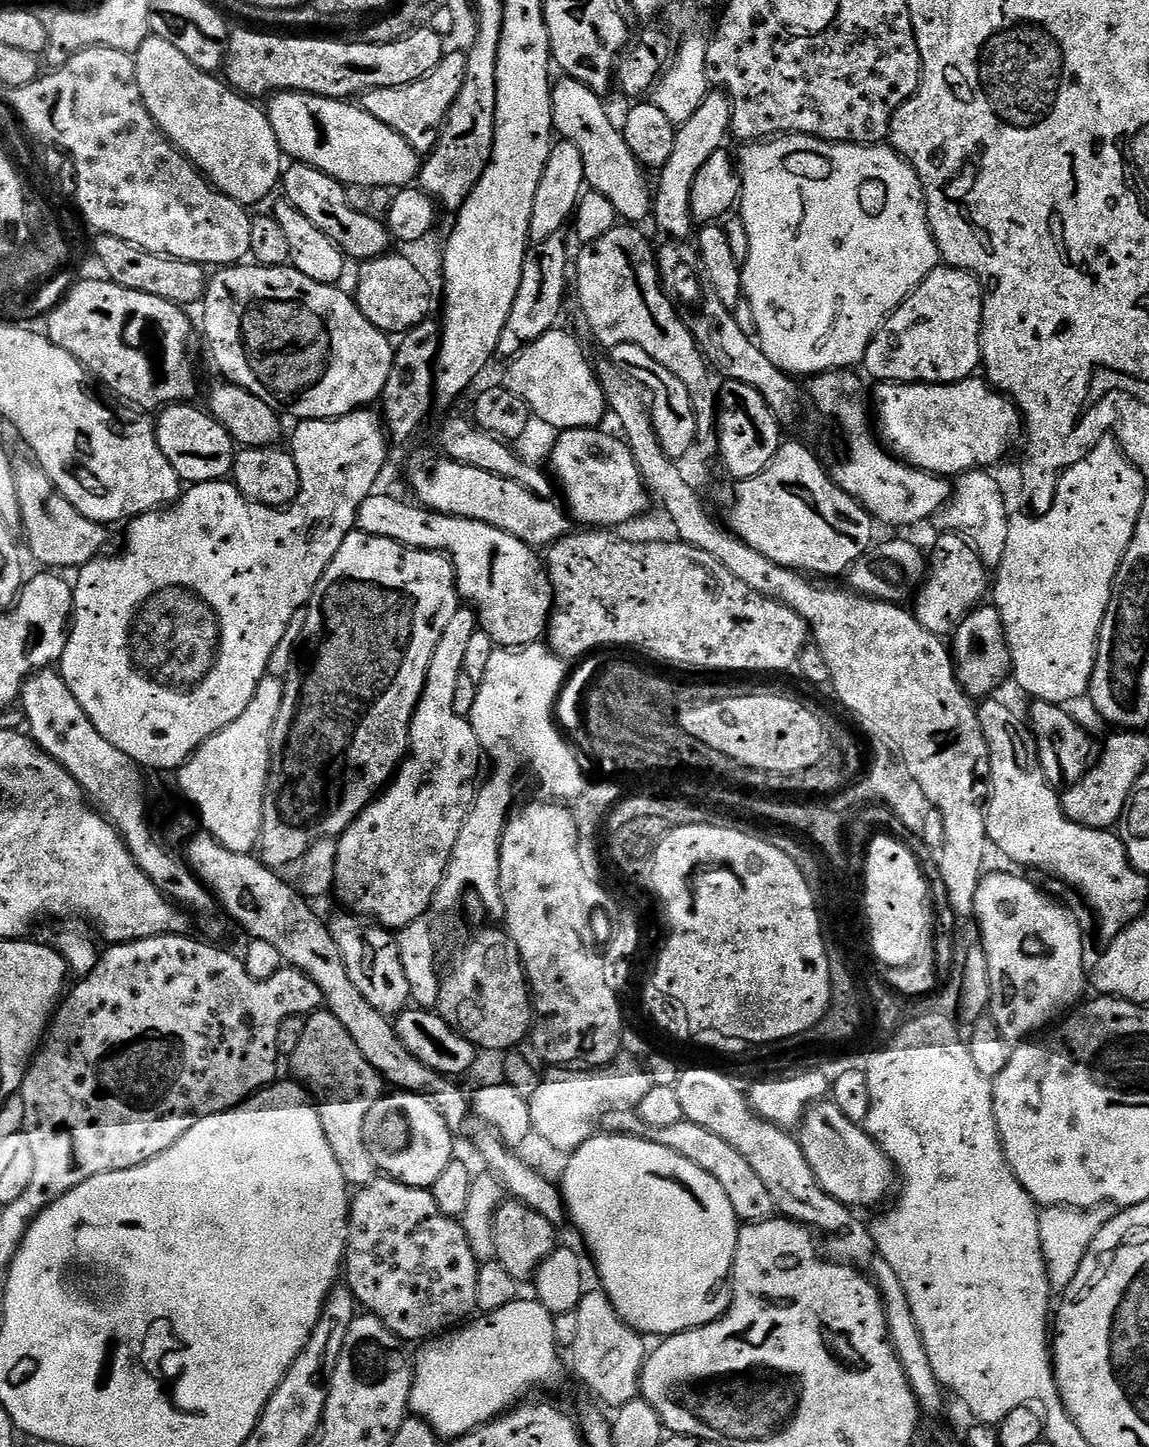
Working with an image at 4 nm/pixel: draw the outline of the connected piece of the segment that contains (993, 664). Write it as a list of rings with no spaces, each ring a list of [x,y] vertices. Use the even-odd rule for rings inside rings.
[[[981,606],[968,615],[956,627],[956,631],[952,633],[950,651],[952,653],[952,663],[956,670],[956,678],[969,697],[991,697],[995,693],[992,691],[1004,679],[1006,681],[1009,679],[1012,659],[1010,658],[1002,618],[995,606]]]

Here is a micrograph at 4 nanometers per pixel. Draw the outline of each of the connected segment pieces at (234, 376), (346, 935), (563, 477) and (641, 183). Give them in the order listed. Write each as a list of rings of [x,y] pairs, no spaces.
[[[224,266],[211,273],[208,289],[204,292],[202,307],[204,307],[204,336],[208,339],[208,348],[212,351],[212,360],[221,372],[223,379],[229,384],[242,386],[254,398],[262,398],[266,406],[270,406],[277,414],[285,417],[293,416],[293,421],[301,420],[333,420],[351,412],[358,412],[375,405],[379,401],[382,390],[386,386],[386,378],[390,378],[390,370],[394,366],[396,349],[388,333],[374,326],[362,314],[351,295],[343,292],[343,287],[335,284],[319,284],[314,278],[306,278],[296,268],[265,268],[263,266]]]
[[[340,914],[330,920],[332,937],[344,959],[350,982],[383,1016],[395,1018],[409,1007],[412,995],[410,984],[406,982],[406,970],[402,970],[400,951],[396,936],[389,929],[381,928],[372,922],[365,922],[351,914]]]
[[[596,428],[563,429],[552,450],[550,472],[559,491],[560,488],[564,491],[563,503],[577,525],[592,530],[616,530],[627,520],[647,513],[650,497],[627,443],[600,431]]]
[[[560,78],[560,80],[557,79],[552,85],[552,127],[557,133],[559,133],[561,137],[563,137],[563,139],[574,142],[574,146],[578,146],[578,154],[582,154],[582,166],[584,167],[585,185],[587,185],[587,187],[591,189],[591,191],[597,192],[598,194],[602,195],[603,198],[608,198],[611,205],[614,206],[617,217],[619,217],[621,221],[640,222],[636,220],[644,219],[647,221],[652,215],[652,201],[654,199],[654,192],[653,189],[650,187],[650,180],[648,184],[647,178],[644,177],[644,175],[646,175],[645,169],[634,158],[634,154],[630,150],[630,146],[626,146],[626,138],[624,137],[623,131],[621,131],[621,129],[618,127],[617,121],[616,124],[614,121],[612,121],[612,116],[610,113],[607,112],[606,109],[604,109],[603,102],[604,100],[602,99],[602,96],[592,90],[590,86],[586,86],[580,81],[571,80],[569,78]]]

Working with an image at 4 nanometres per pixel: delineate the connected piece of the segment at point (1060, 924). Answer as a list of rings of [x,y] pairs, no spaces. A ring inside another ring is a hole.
[[[991,872],[981,876],[978,894],[974,896],[974,921],[980,927],[978,944],[984,950],[990,972],[990,1018],[1007,1040],[1024,1042],[1036,1034],[1031,1032],[1047,1024],[1055,1025],[1085,999],[1084,932],[1079,922],[1062,905],[1055,904],[1030,881],[1020,876],[1011,876],[1008,872]]]

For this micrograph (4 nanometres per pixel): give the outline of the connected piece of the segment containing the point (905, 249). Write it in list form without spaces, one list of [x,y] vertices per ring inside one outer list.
[[[781,134],[763,142],[748,142],[738,152],[740,170],[740,202],[738,219],[746,226],[750,238],[750,254],[742,261],[742,296],[754,310],[756,336],[760,349],[782,371],[793,377],[811,378],[822,372],[852,370],[863,361],[870,342],[884,321],[899,308],[903,300],[915,290],[941,263],[940,251],[936,249],[936,239],[928,225],[928,208],[924,205],[924,188],[918,174],[902,159],[891,146],[869,146],[867,144],[830,144],[814,136]]]

